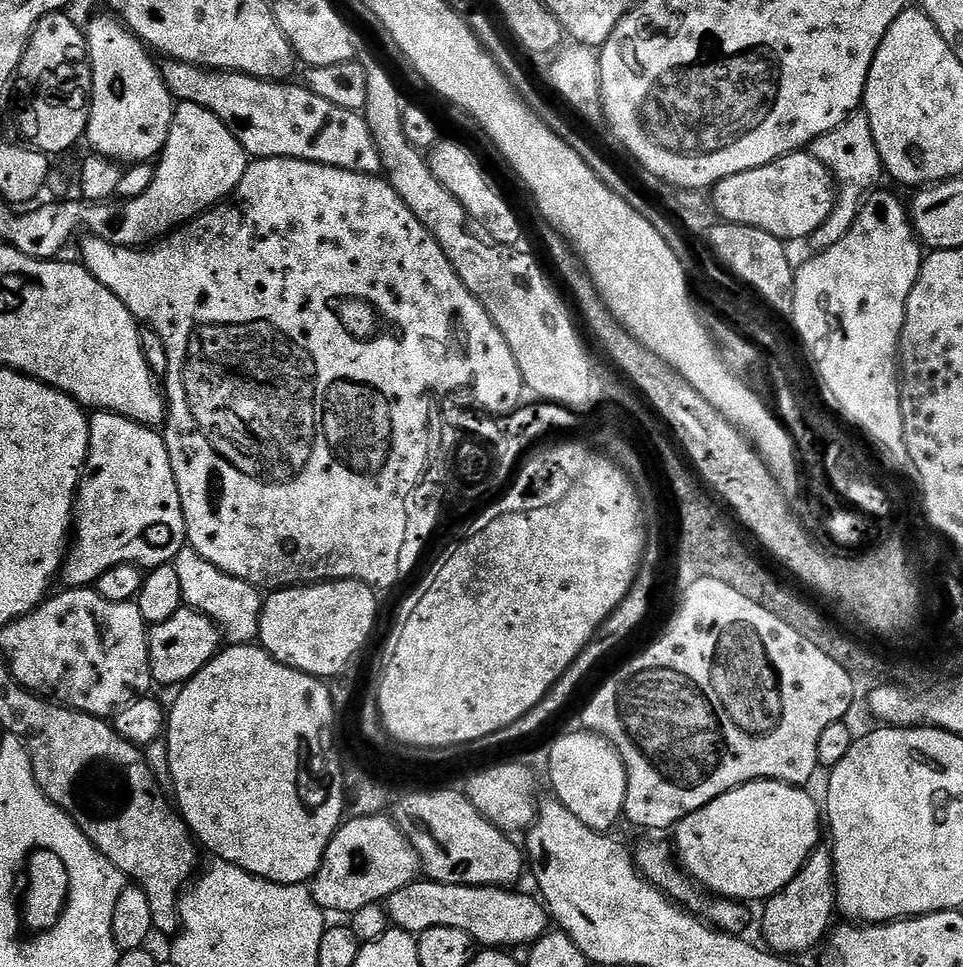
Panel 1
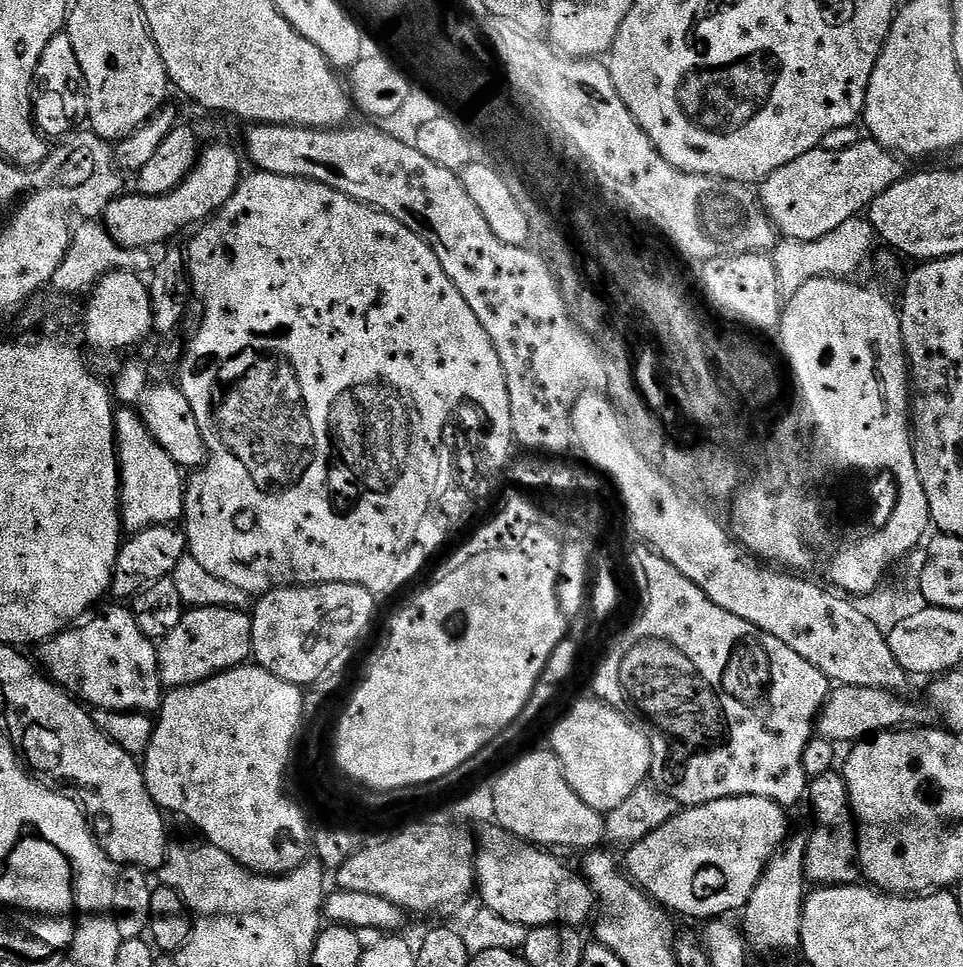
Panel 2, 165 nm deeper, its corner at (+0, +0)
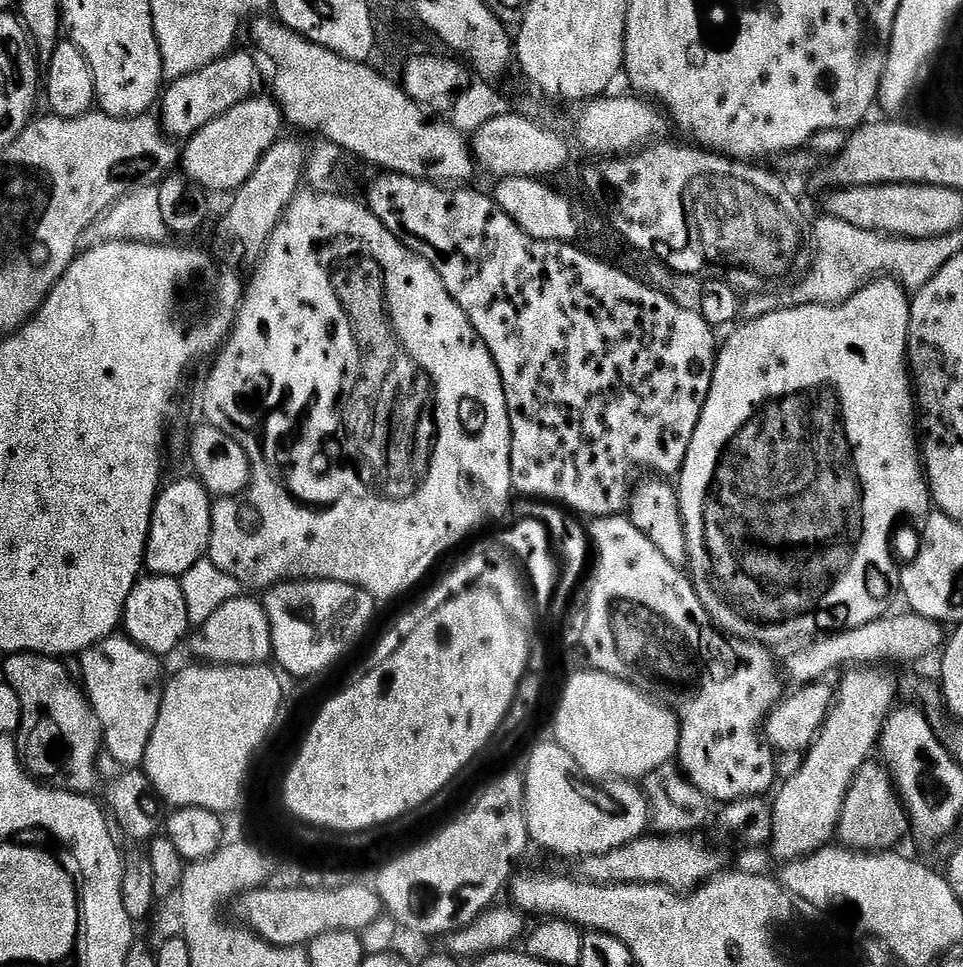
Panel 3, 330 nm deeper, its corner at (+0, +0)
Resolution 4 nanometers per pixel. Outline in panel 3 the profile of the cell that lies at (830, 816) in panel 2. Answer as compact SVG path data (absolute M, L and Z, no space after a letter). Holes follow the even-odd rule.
M880 762L864 764L854 774L850 790L842 806L842 818L836 827L836 836L843 847L857 854L887 852L909 833L910 821L900 794L892 782L892 775Z

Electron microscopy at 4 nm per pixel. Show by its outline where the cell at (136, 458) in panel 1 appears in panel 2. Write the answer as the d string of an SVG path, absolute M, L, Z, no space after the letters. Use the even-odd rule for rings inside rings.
M117 411L116 456L120 459L122 524L129 533L141 532L155 524L175 525L183 521L185 473L174 462L174 458L162 450L160 443L144 424L144 417L139 411Z

